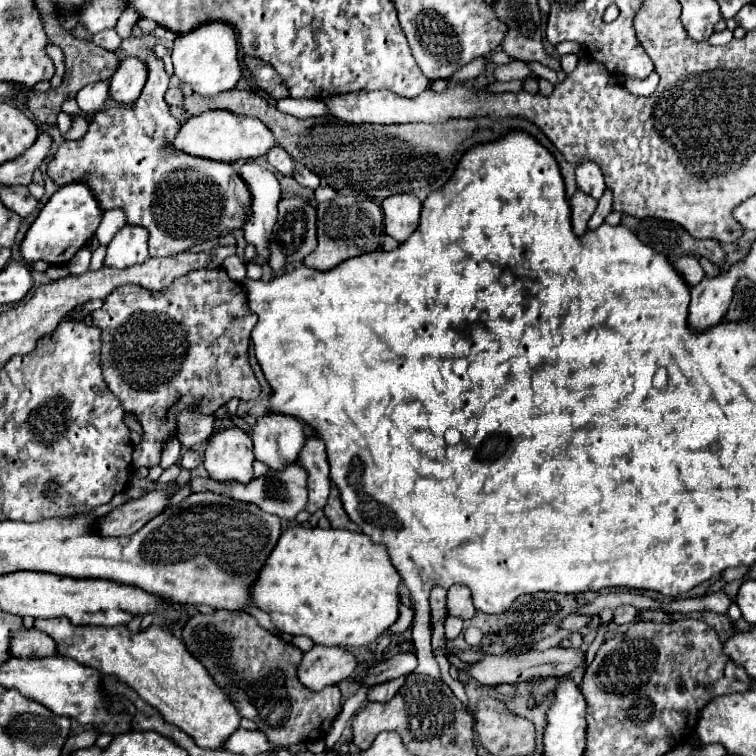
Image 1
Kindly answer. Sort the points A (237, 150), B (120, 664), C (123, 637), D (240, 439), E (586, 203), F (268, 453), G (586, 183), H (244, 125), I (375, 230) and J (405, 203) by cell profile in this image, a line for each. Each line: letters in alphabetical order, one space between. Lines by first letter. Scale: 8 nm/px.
A H
B C
D
E
F
G
I
J

